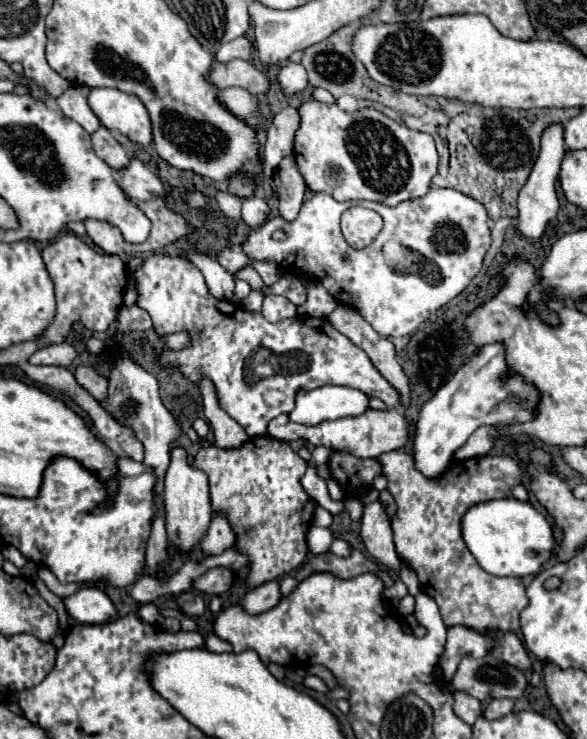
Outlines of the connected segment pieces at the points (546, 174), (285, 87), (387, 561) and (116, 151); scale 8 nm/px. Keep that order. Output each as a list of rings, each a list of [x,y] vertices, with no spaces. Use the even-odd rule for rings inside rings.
[[[552,124],[544,130],[542,134],[542,148],[540,148],[540,156],[530,172],[530,178],[526,182],[526,186],[520,190],[518,196],[518,230],[524,236],[542,236],[546,224],[556,216],[558,212],[558,198],[556,198],[556,180],[558,180],[558,172],[560,172],[560,162],[564,156],[564,128],[562,124]]]
[[[286,64],[278,72],[276,82],[278,82],[278,86],[280,86],[280,90],[282,90],[282,94],[286,98],[292,98],[292,96],[304,92],[306,86],[308,86],[306,72],[304,72],[304,68],[300,64]]]
[[[370,502],[364,506],[364,516],[362,516],[362,540],[366,550],[382,562],[386,568],[394,570],[396,574],[400,572],[400,558],[396,554],[394,542],[392,542],[392,528],[390,528],[390,518],[386,514],[386,508],[382,502]]]
[[[100,126],[98,132],[92,134],[92,146],[94,152],[114,170],[124,170],[130,164],[130,156],[126,154],[126,150],[112,138],[112,134]]]

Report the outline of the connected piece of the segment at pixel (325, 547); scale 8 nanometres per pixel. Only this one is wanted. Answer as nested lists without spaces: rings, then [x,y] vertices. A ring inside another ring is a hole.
[[[312,526],[308,530],[308,546],[312,554],[328,554],[330,552],[330,544],[334,540],[332,530],[330,528],[320,528],[320,526]]]

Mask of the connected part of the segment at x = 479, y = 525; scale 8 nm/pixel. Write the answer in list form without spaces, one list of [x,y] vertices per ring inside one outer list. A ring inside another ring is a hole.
[[[516,498],[472,506],[464,514],[462,534],[478,564],[494,576],[534,576],[550,562],[556,548],[550,522],[530,502],[520,502]]]

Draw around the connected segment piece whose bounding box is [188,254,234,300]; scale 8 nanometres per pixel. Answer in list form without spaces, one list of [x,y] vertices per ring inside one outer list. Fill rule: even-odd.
[[[188,254],[188,260],[204,274],[206,286],[210,294],[218,300],[230,300],[234,292],[234,276],[224,272],[220,264],[216,264],[216,258],[208,258],[204,254]]]

